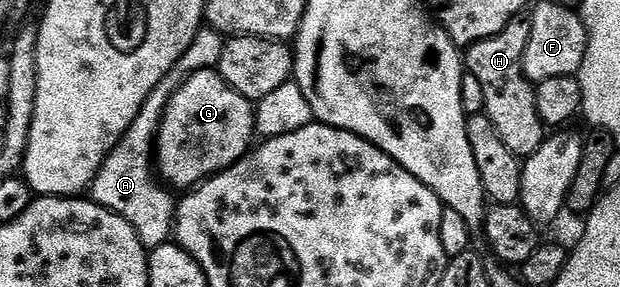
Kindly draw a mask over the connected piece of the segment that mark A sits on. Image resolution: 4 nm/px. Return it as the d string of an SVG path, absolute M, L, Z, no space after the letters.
M204 25L200 32L190 41L190 49L178 57L174 69L154 85L154 93L146 97L142 109L138 109L138 117L126 129L118 145L108 154L106 161L98 169L90 188L90 198L99 207L105 207L110 213L122 217L138 233L142 245L149 249L161 247L174 235L177 200L172 199L173 192L162 186L157 172L154 170L154 148L160 130L160 122L169 101L178 93L178 89L186 80L199 71L211 71L219 68L222 49L226 39L214 28Z

